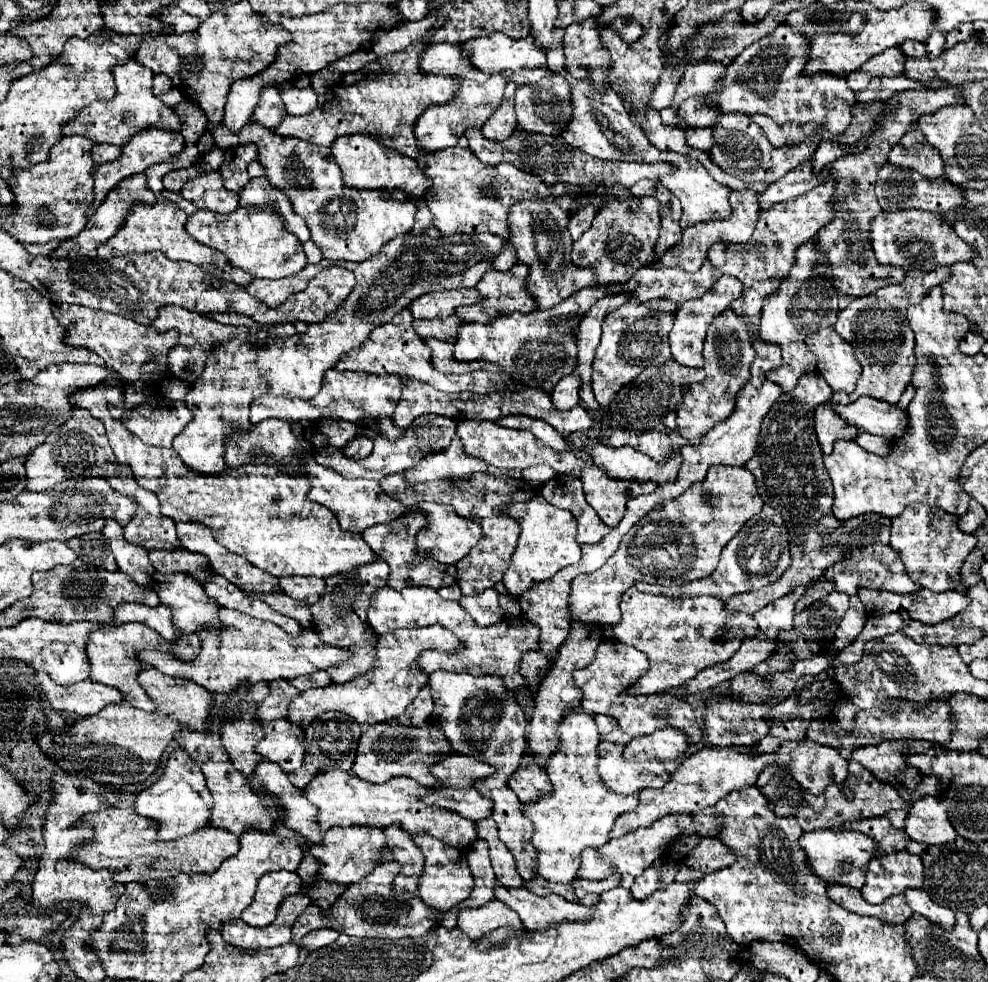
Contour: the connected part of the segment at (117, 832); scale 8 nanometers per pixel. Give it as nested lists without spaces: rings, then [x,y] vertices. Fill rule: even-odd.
[[[107,807],[103,811],[89,813],[85,821],[93,825],[95,839],[79,847],[77,861],[91,869],[109,869],[123,885],[163,881],[179,873],[213,873],[219,869],[223,859],[239,851],[237,835],[225,833],[225,829],[213,829],[211,825],[181,839],[161,841],[157,839],[157,821],[149,821],[147,817],[133,813],[131,807]]]

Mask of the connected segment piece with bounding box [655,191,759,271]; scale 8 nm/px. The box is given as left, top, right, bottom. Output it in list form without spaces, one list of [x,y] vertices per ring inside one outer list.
[[[731,191],[731,197],[729,197],[729,203],[731,203],[731,209],[733,213],[723,219],[723,221],[707,221],[707,223],[697,223],[689,229],[683,231],[683,239],[673,247],[669,249],[657,263],[655,267],[679,267],[679,269],[685,269],[685,271],[697,271],[703,261],[707,259],[707,251],[713,243],[729,242],[729,243],[747,243],[749,237],[753,235],[753,229],[755,229],[755,223],[757,223],[757,213],[759,213],[759,205],[757,205],[757,193],[753,191],[745,191],[745,193],[739,193],[739,191]]]

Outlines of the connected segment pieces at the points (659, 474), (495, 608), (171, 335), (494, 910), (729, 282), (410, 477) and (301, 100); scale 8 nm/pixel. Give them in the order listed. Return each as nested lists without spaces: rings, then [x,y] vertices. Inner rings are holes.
[[[575,431],[575,433],[569,433],[565,435],[567,443],[571,447],[577,447],[577,449],[585,449],[593,463],[597,467],[601,467],[601,471],[609,477],[609,479],[617,479],[617,481],[637,481],[637,483],[647,483],[647,481],[653,481],[657,485],[663,485],[663,483],[669,483],[669,481],[675,481],[677,479],[677,473],[679,473],[679,467],[681,467],[681,453],[677,449],[673,449],[669,453],[669,457],[665,461],[653,461],[649,455],[641,453],[639,449],[633,449],[629,445],[623,445],[623,447],[613,447],[613,445],[607,445],[599,439],[593,439],[591,435],[587,433],[581,433],[581,431]]]
[[[487,589],[481,595],[475,597],[463,597],[461,607],[481,625],[481,627],[489,627],[497,621],[501,621],[501,607],[499,607],[499,595],[495,589]]]
[[[57,303],[57,305],[53,305],[53,315],[65,327],[67,345],[83,347],[83,349],[97,353],[105,361],[105,367],[115,369],[127,381],[137,381],[139,369],[143,367],[143,363],[147,363],[153,357],[161,367],[165,367],[167,365],[167,357],[165,356],[175,346],[179,337],[177,330],[171,330],[164,334],[157,333],[153,327],[141,325],[133,319],[105,313],[99,309],[89,309],[83,305]]]
[[[491,899],[483,907],[461,909],[459,911],[457,927],[463,933],[467,933],[471,939],[487,935],[493,929],[503,927],[503,925],[505,927],[513,927],[513,929],[525,929],[523,923],[521,923],[521,919],[517,917],[517,913],[513,913],[513,909],[509,909],[507,905],[503,905],[497,899]]]
[[[721,277],[719,281],[715,281],[713,289],[709,289],[709,293],[705,293],[701,299],[685,301],[681,305],[681,309],[677,309],[675,325],[673,325],[671,335],[669,335],[671,353],[673,353],[673,359],[677,363],[687,365],[687,367],[703,367],[703,341],[705,341],[707,327],[717,315],[721,315],[721,311],[731,309],[731,303],[737,297],[741,297],[741,283],[733,277]]]
[[[459,441],[459,445],[449,445],[447,449],[439,453],[431,453],[417,467],[407,469],[405,481],[409,481],[409,485],[417,485],[419,481],[427,483],[437,477],[437,479],[455,483],[455,481],[467,479],[467,475],[473,475],[477,471],[487,473],[485,461],[465,455],[465,451],[461,449],[461,441]]]
[[[287,89],[281,93],[281,99],[285,103],[285,111],[289,115],[305,115],[317,107],[317,93],[309,89]]]

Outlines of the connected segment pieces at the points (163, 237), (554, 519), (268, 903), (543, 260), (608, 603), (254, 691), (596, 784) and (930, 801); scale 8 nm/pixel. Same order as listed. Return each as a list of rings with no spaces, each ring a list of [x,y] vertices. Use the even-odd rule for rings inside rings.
[[[157,191],[157,203],[155,205],[135,205],[131,215],[125,219],[123,227],[117,231],[115,237],[111,237],[107,243],[97,247],[97,255],[101,259],[113,259],[113,257],[123,257],[129,253],[149,253],[149,251],[161,251],[167,259],[171,261],[189,261],[207,273],[223,279],[223,281],[233,281],[237,285],[247,287],[249,283],[255,281],[251,273],[245,273],[243,269],[237,269],[229,265],[227,257],[221,251],[215,251],[211,247],[205,247],[197,243],[189,233],[185,231],[185,221],[187,215],[171,201],[167,201],[159,191]]]
[[[535,495],[527,503],[513,503],[507,509],[507,513],[513,519],[517,519],[521,525],[521,537],[519,537],[517,551],[511,557],[509,569],[503,575],[503,585],[507,587],[511,595],[525,593],[535,583],[553,577],[559,569],[567,565],[575,565],[581,559],[581,545],[575,541],[577,521],[569,511],[547,503],[541,495]]]
[[[291,871],[267,873],[257,885],[257,893],[251,905],[241,913],[241,919],[247,925],[265,927],[275,921],[281,901],[293,893],[301,891],[301,877]]]
[[[519,201],[509,213],[511,245],[517,251],[519,263],[525,263],[531,271],[527,277],[527,289],[541,309],[565,301],[583,287],[595,285],[595,271],[575,267],[571,261],[571,235],[567,231],[569,215],[561,211],[557,201]]]
[[[729,465],[711,467],[703,483],[691,485],[679,497],[661,503],[657,509],[637,521],[605,567],[591,575],[577,575],[573,579],[569,601],[571,619],[595,625],[615,625],[621,621],[621,595],[625,589],[635,585],[635,581],[671,587],[707,577],[715,571],[721,549],[753,515],[761,511],[761,507],[763,499],[757,493],[755,477],[749,469]],[[703,493],[711,495],[711,503],[703,499]]]
[[[257,683],[249,689],[249,697],[243,703],[261,703],[269,695],[269,685],[267,683]]]
[[[571,713],[569,717],[565,717],[559,725],[561,731],[561,743],[559,743],[559,753],[555,753],[553,757],[549,757],[547,761],[547,775],[553,783],[553,793],[549,793],[547,797],[541,797],[539,801],[525,805],[525,817],[529,817],[535,825],[535,833],[533,833],[533,845],[539,851],[539,875],[545,877],[547,881],[555,881],[555,883],[569,883],[575,879],[575,873],[581,865],[581,851],[585,847],[601,847],[609,841],[609,831],[615,823],[615,819],[637,807],[637,795],[619,795],[613,793],[611,789],[607,789],[597,773],[597,745],[599,745],[599,733],[597,733],[597,725],[593,721],[591,715],[587,713]]]
[[[921,797],[909,809],[905,833],[919,843],[951,843],[955,839],[955,829],[945,813],[945,803],[941,797]]]

